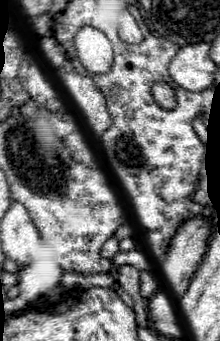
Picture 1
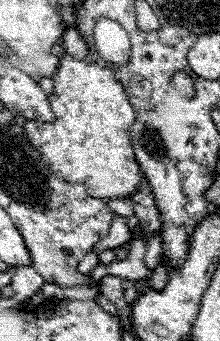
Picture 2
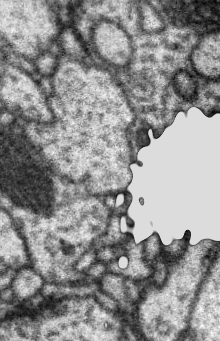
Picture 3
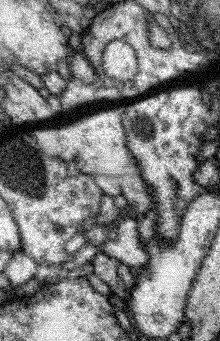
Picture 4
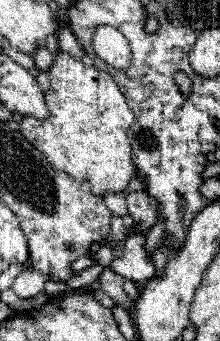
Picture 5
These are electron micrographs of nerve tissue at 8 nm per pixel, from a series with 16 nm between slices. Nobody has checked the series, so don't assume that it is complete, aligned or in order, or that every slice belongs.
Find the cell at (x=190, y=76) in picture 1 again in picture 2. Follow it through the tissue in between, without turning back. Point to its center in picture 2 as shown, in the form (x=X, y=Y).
(x=209, y=59)

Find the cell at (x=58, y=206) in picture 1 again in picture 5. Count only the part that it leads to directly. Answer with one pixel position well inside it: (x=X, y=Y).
(x=62, y=218)

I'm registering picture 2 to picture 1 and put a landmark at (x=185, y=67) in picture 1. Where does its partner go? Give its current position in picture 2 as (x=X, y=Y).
(x=202, y=57)

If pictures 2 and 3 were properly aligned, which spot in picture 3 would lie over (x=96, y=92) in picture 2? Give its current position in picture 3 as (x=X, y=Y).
(x=95, y=93)

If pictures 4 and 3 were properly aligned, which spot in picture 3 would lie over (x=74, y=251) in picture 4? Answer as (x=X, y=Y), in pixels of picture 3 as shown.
(x=82, y=270)

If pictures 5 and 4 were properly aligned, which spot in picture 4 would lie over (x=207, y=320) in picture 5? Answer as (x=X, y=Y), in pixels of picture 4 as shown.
(x=203, y=317)

